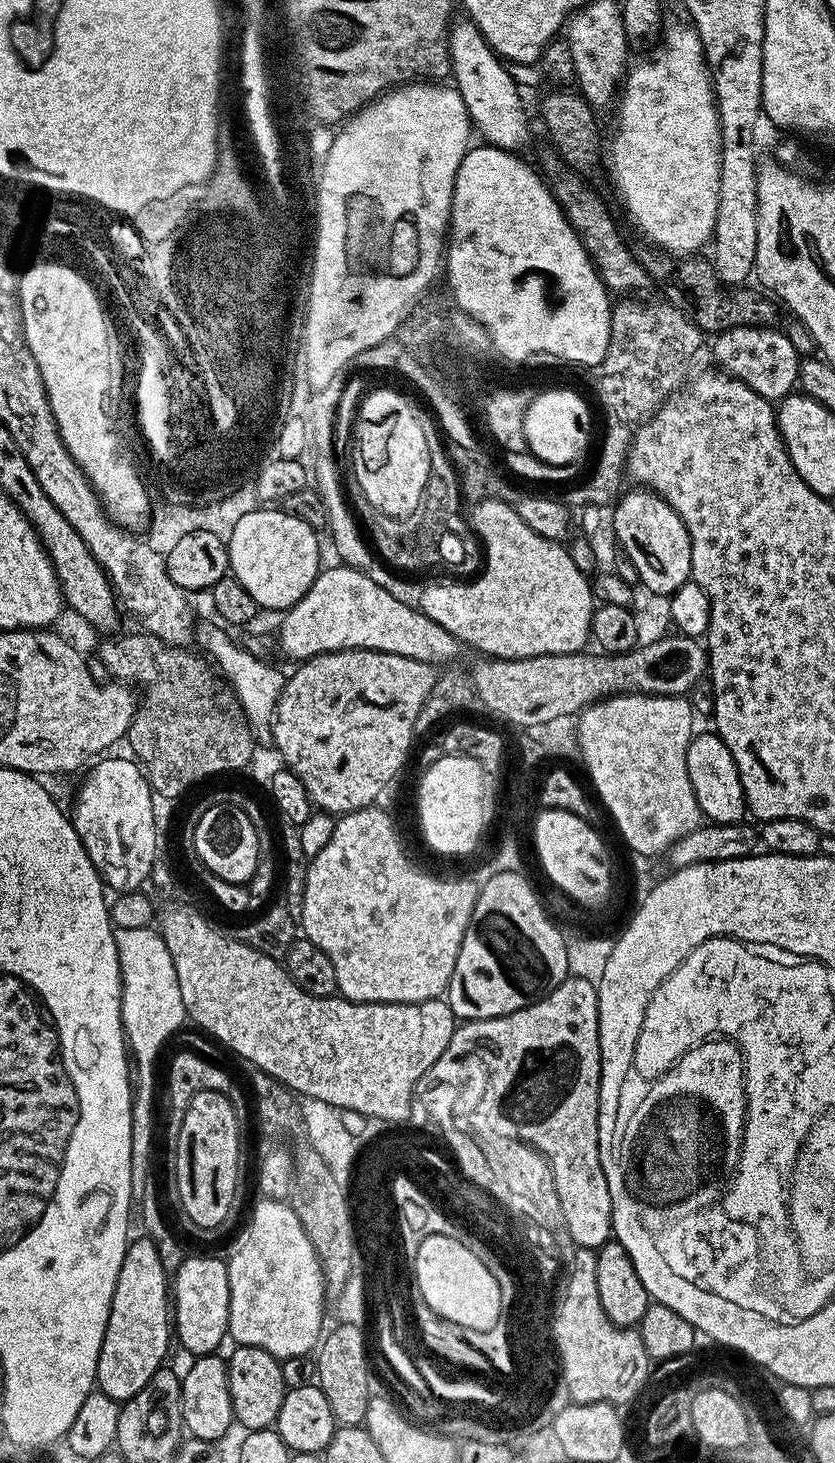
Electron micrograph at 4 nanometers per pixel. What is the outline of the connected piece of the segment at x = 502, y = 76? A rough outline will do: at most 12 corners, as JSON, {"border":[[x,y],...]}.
{"border":[[467,18],[448,31],[454,87],[491,147],[530,140],[519,87]]}

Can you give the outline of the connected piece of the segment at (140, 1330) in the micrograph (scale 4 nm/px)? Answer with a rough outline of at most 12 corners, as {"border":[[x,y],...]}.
{"border":[[133,1239],[112,1289],[95,1387],[134,1398],[170,1340],[170,1273]]}

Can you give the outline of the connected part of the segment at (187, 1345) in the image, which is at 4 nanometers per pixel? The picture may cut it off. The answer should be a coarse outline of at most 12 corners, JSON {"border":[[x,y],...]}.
{"border":[[216,1256],[174,1273],[174,1336],[193,1357],[228,1336],[230,1278]]}

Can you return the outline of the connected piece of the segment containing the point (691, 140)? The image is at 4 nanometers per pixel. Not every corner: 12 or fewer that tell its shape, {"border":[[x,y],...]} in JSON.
{"border":[[695,27],[627,69],[606,152],[632,224],[692,258],[720,120]]}

